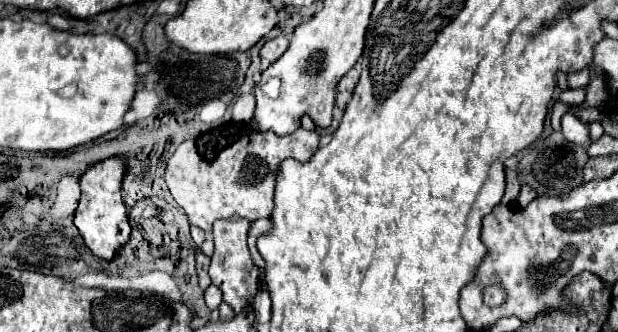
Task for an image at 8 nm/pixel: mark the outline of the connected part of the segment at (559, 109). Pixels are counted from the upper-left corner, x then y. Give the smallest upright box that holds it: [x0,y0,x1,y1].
[551,102,568,131]

